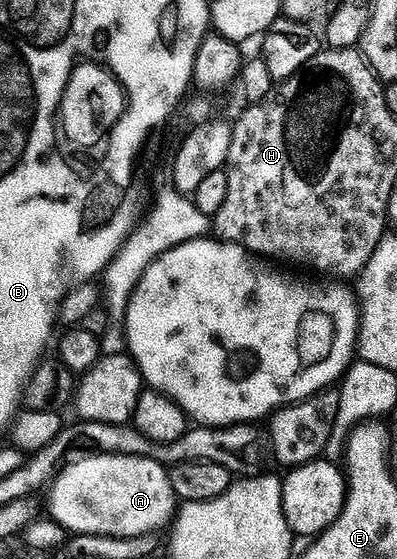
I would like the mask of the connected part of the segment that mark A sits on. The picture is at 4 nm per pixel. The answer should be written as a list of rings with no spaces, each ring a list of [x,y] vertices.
[[[89,453],[74,458],[58,470],[48,491],[48,514],[74,536],[150,535],[160,532],[160,527],[174,518],[179,507],[175,489],[171,489],[166,464],[158,463],[156,459],[146,459],[144,455]]]

